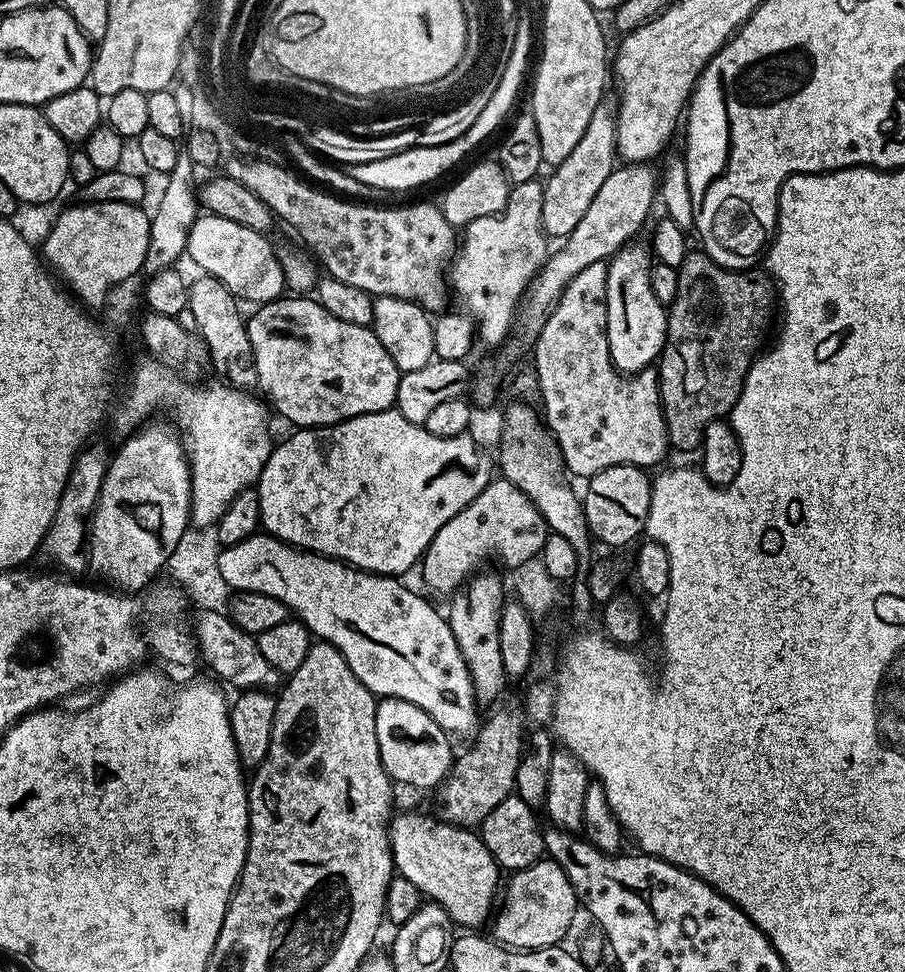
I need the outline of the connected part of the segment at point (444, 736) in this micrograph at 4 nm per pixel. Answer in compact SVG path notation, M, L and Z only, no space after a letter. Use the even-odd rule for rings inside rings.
M393 696L377 699L374 734L378 738L382 766L397 785L436 790L449 777L454 763L449 733L440 728L426 710L414 706L414 702Z

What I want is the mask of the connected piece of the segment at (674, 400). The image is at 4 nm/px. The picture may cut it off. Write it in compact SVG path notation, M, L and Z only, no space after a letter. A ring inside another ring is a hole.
M702 250L689 251L678 268L678 294L667 309L668 336L664 339L664 350L658 361L660 405L664 407L668 442L675 451L677 448L680 452L695 453L706 426L731 413L736 401L741 399L744 380L752 368L752 361L765 347L764 335L772 324L772 311L775 308L777 311L778 293L775 283L767 275L756 274L752 270L723 268Z

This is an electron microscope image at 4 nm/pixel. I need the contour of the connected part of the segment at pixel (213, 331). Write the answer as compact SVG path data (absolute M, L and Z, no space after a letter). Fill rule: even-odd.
M207 274L198 278L189 285L187 311L208 348L211 369L215 370L215 377L229 387L253 391L258 386L257 366L244 314L238 310L239 301L221 280Z

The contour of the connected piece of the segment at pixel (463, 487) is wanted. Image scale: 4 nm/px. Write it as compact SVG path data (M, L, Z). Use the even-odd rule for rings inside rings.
M395 407L387 408L381 412L371 412L355 416L349 420L339 420L337 424L325 424L318 428L300 428L293 436L288 436L284 441L273 447L270 458L262 470L260 479L254 487L258 494L258 506L260 507L260 528L267 535L277 536L282 542L293 544L295 548L302 548L305 552L316 552L319 556L328 556L332 560L343 560L344 563L360 569L361 572L375 572L378 576L403 577L403 572L408 572L421 563L424 552L430 546L430 542L493 479L494 468L488 465L486 457L480 453L480 448L471 440L471 435L439 436L430 434L425 428L414 422L408 422Z

